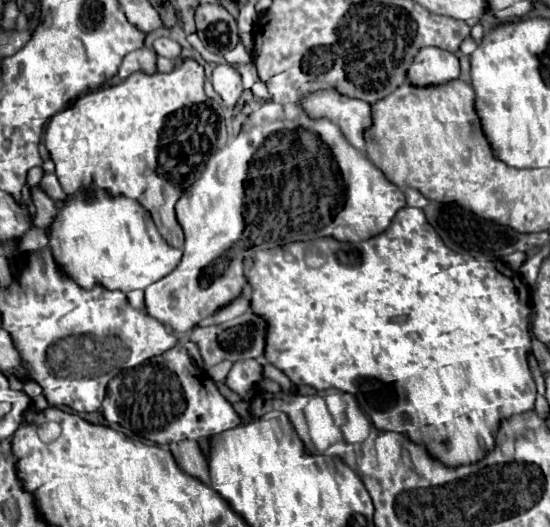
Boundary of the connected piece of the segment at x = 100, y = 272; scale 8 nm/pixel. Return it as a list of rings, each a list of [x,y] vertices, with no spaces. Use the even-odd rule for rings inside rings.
[[[92,186],[90,192],[92,192],[92,198],[86,196],[88,188],[82,188],[80,192],[68,194],[66,200],[54,202],[58,214],[54,216],[54,220],[48,226],[48,246],[52,250],[56,266],[68,278],[76,280],[76,284],[80,284],[80,288],[84,288],[84,290],[90,290],[92,286],[100,284],[108,290],[130,292],[130,290],[138,290],[138,288],[144,290],[146,286],[164,278],[178,266],[178,262],[182,258],[182,250],[166,244],[166,240],[156,230],[150,212],[140,202],[126,198],[126,196],[110,196],[108,192],[104,192],[102,188],[96,188],[96,186]]]

